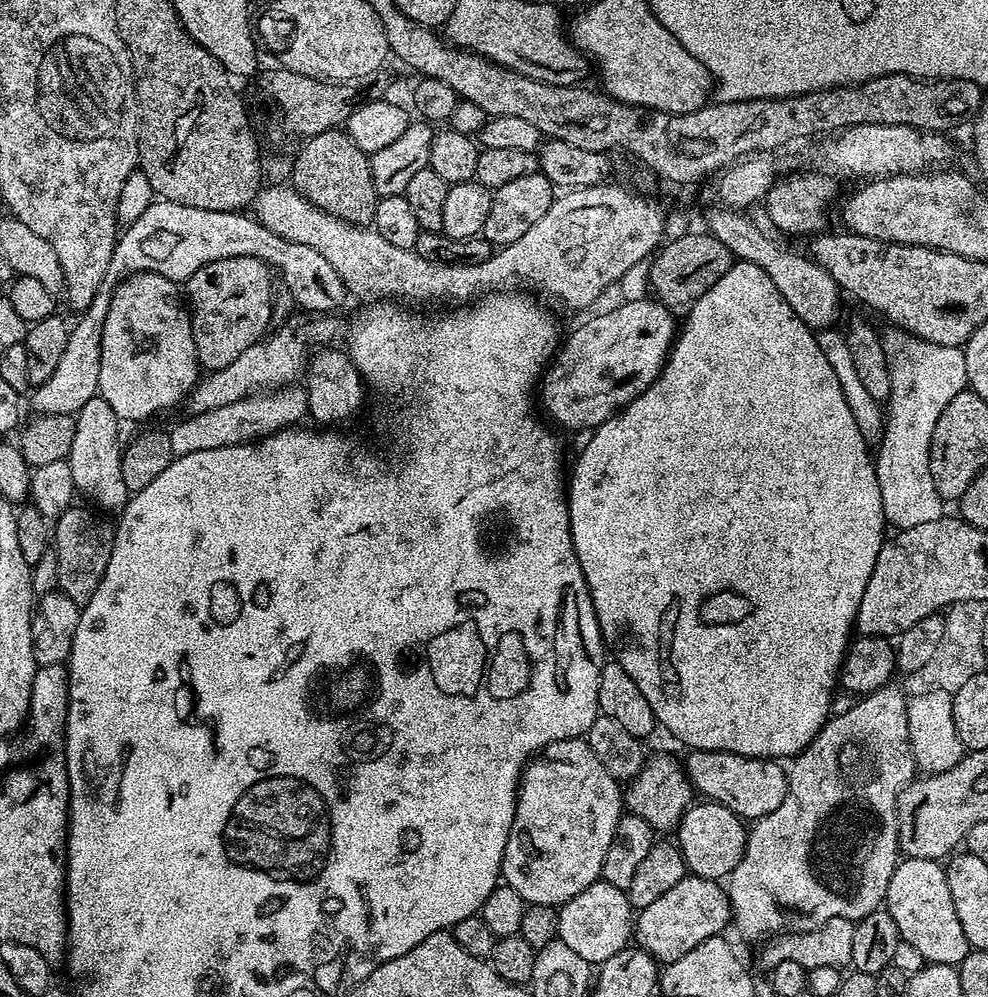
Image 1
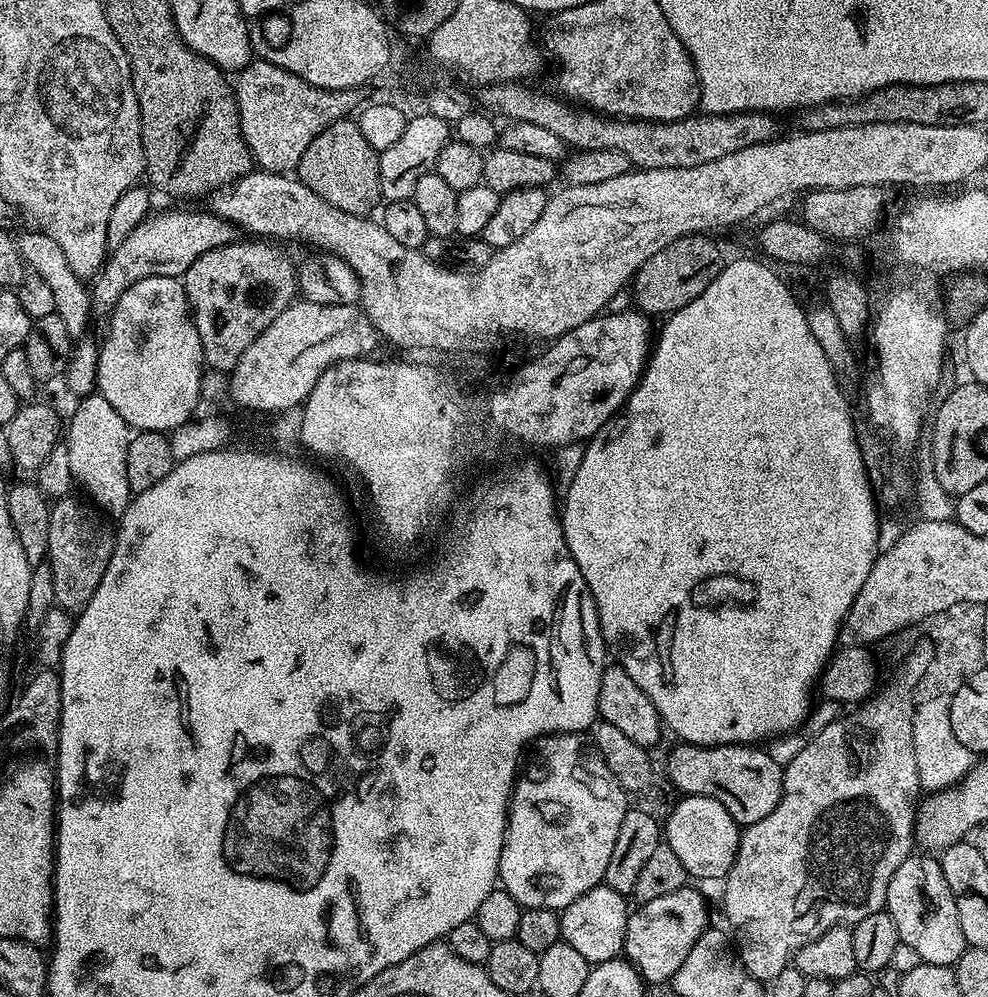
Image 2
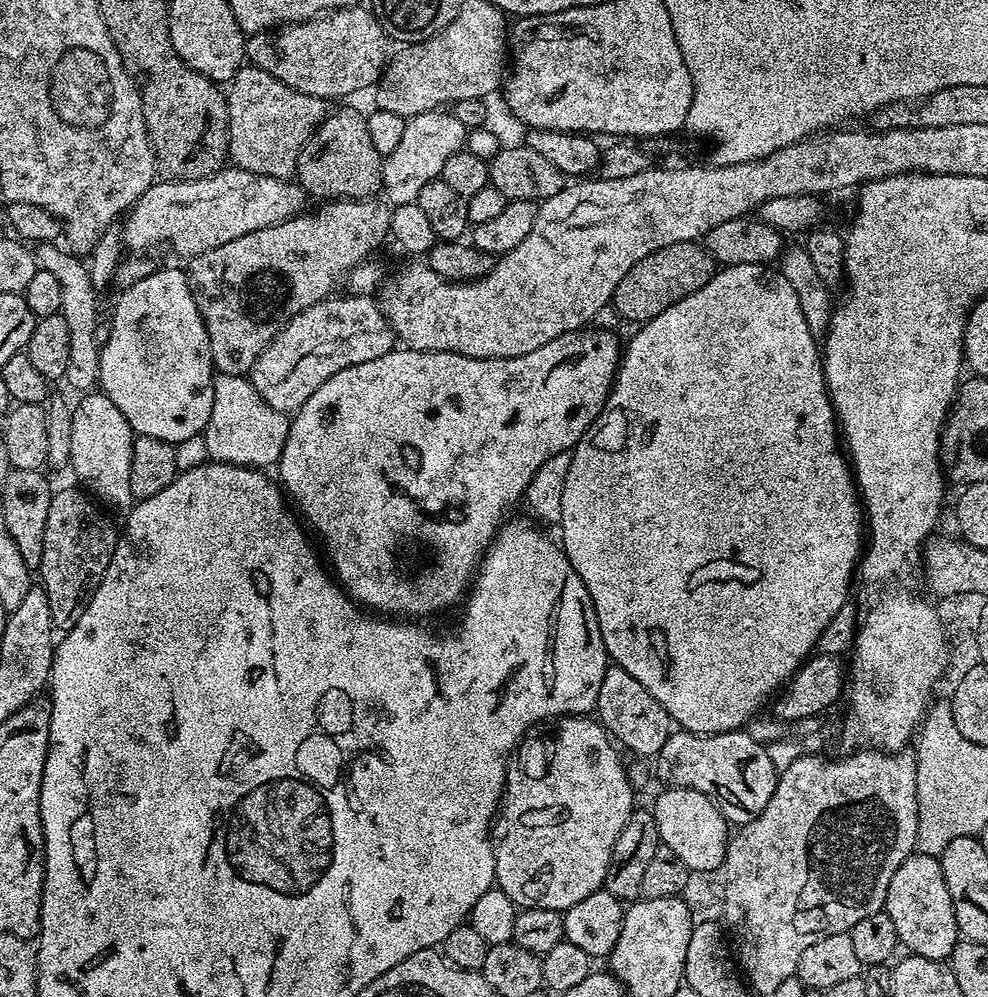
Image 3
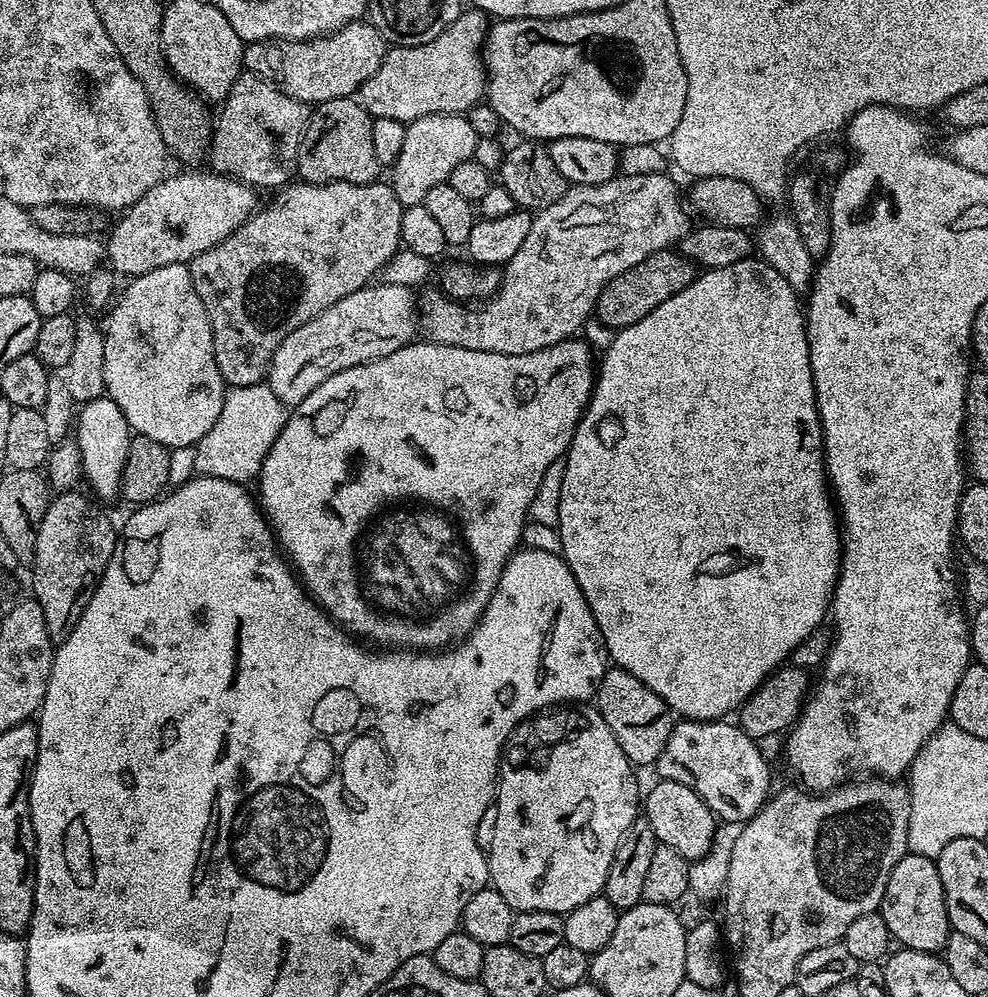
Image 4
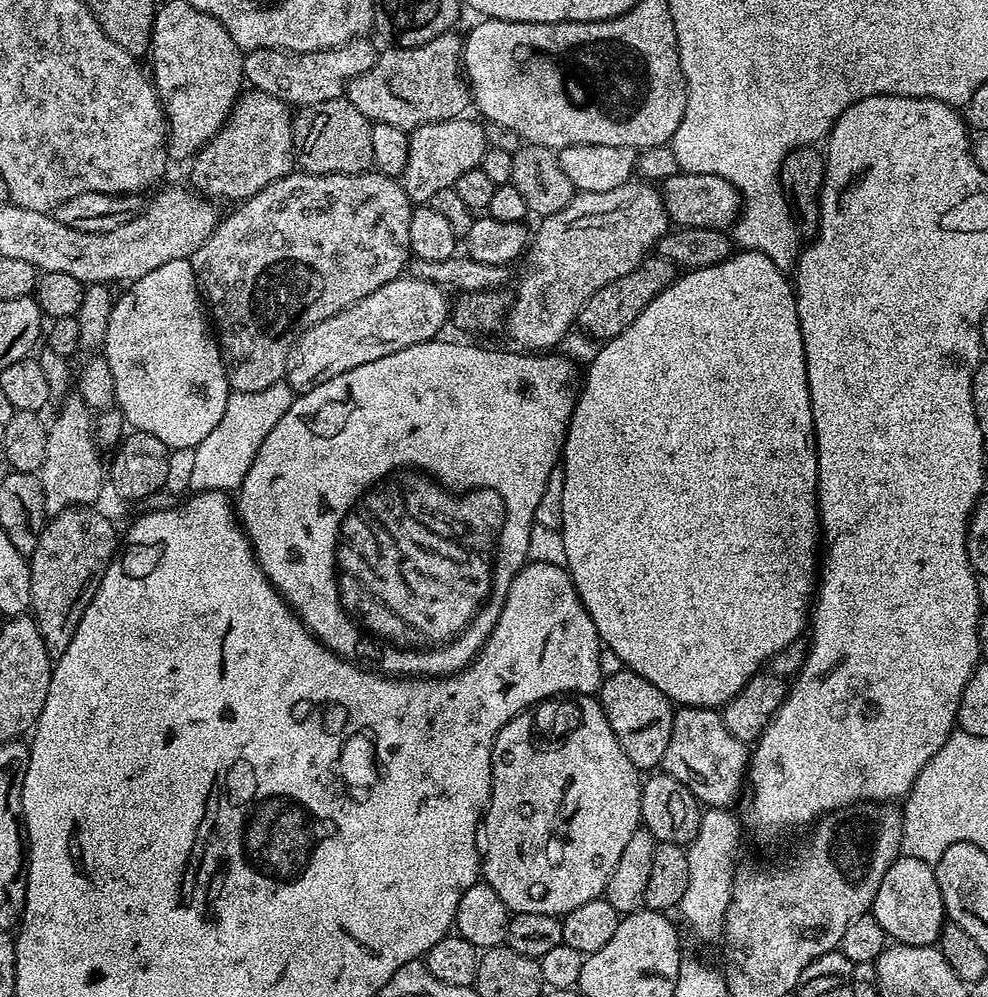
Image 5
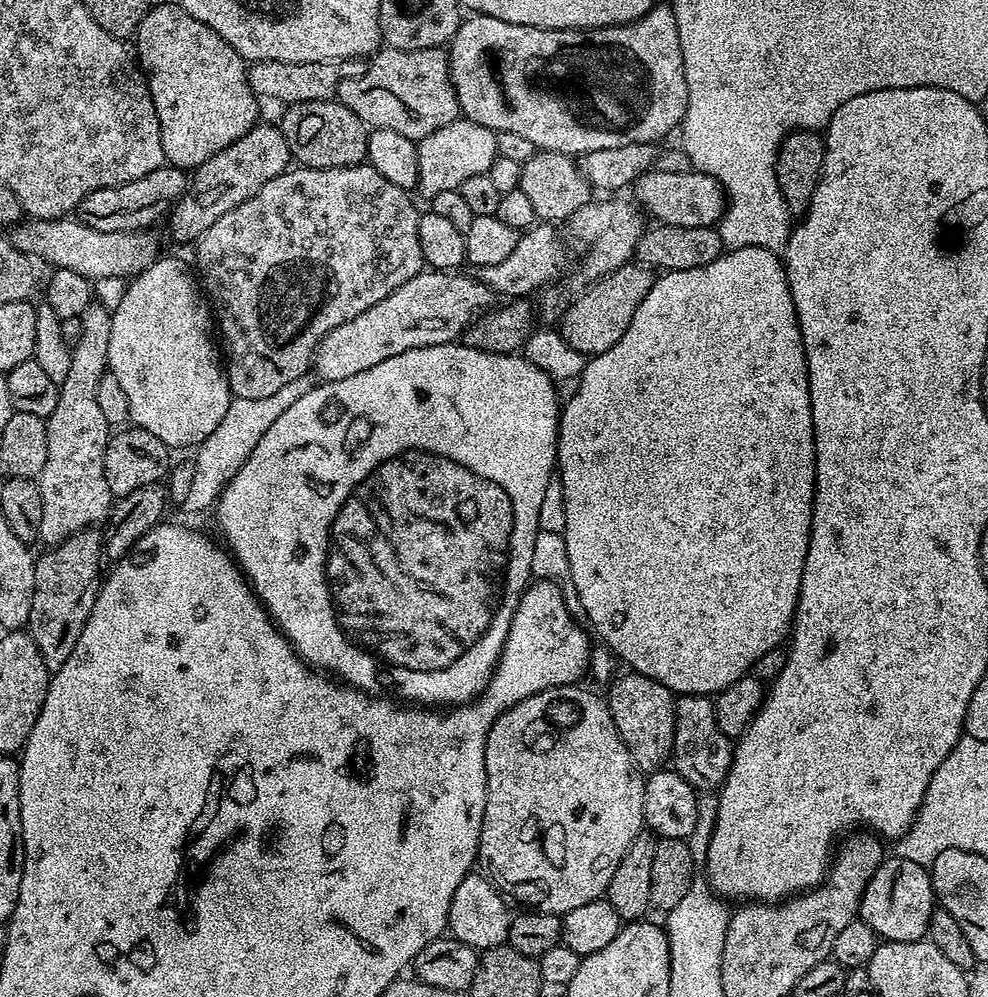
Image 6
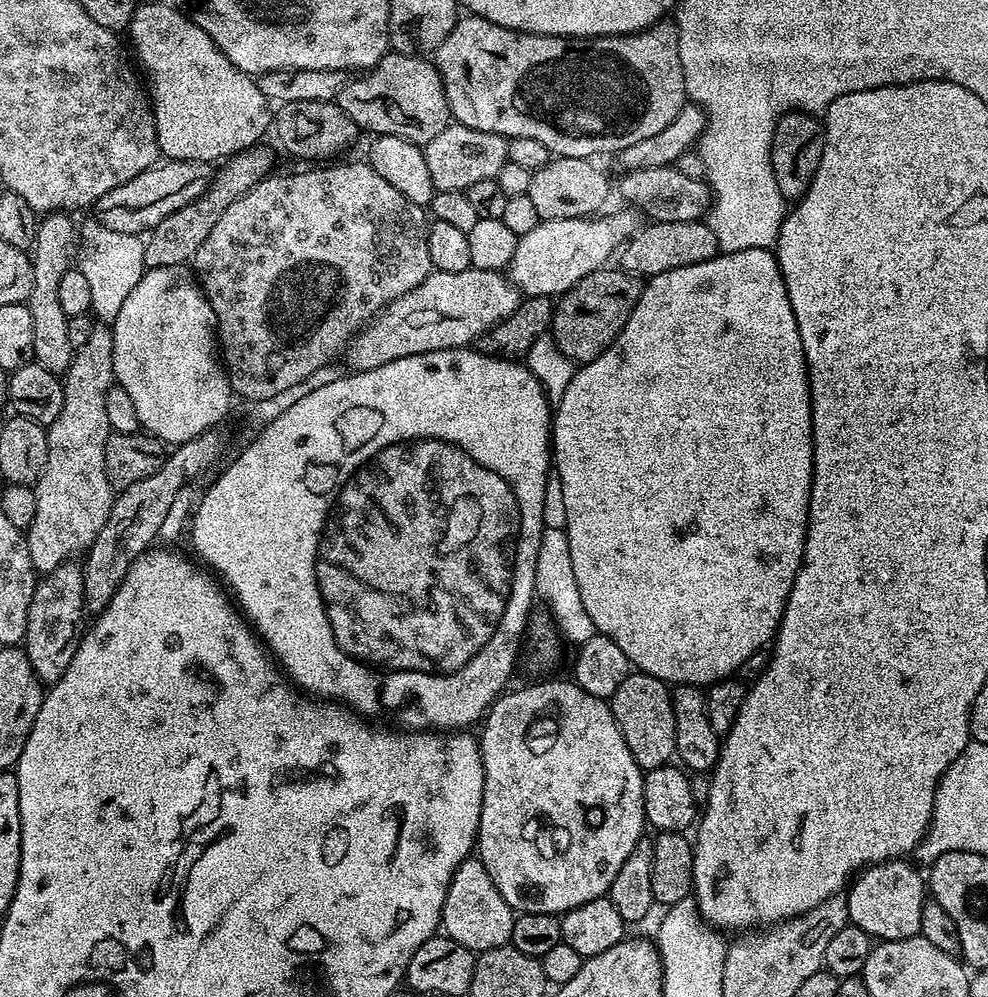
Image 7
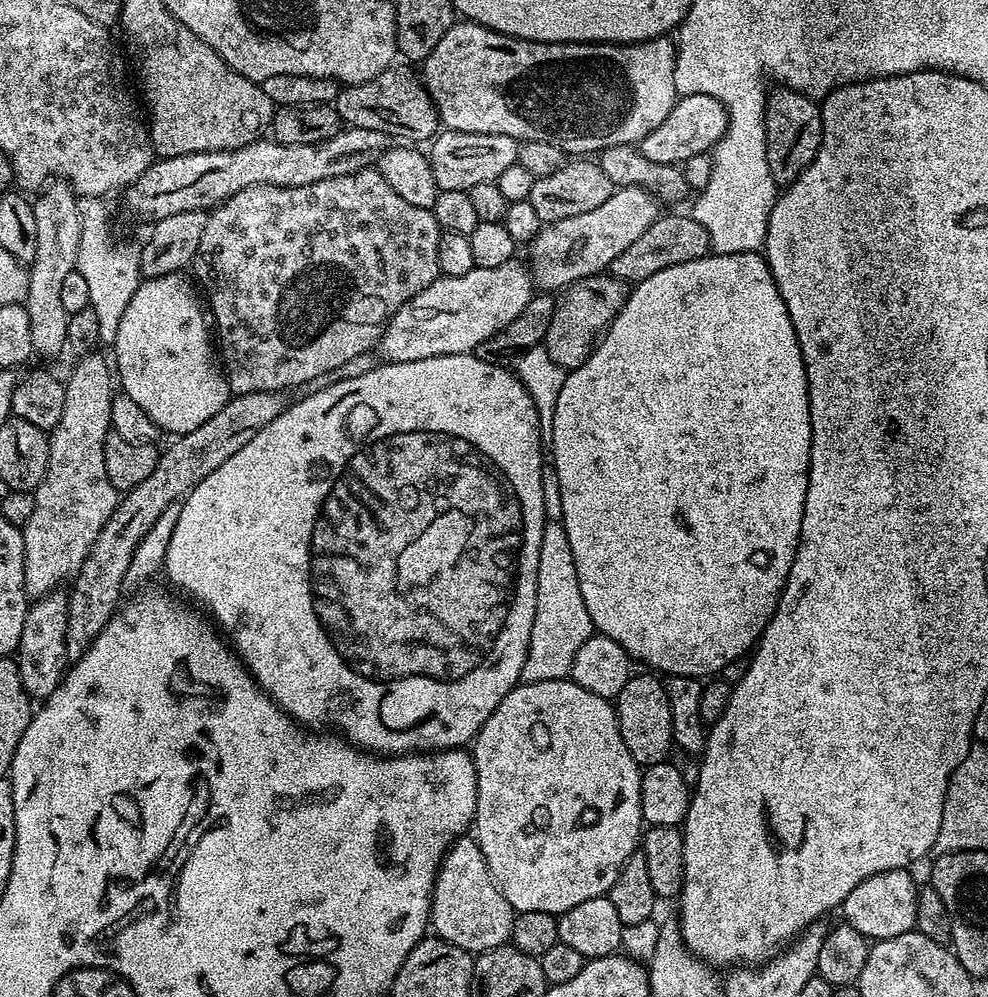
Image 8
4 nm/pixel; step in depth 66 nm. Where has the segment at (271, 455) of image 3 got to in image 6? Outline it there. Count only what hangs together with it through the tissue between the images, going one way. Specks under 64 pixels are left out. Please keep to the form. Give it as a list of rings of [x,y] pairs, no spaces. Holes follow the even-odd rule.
[[[307,375],[294,379],[293,382],[282,386],[277,393],[270,394],[267,398],[238,399],[233,397],[222,422],[195,451],[196,460],[194,459],[192,467],[194,470],[193,483],[190,485],[186,498],[180,501],[180,508],[190,514],[200,512],[207,507],[209,509],[219,499],[224,488],[233,480],[238,470],[245,465],[254,446],[274,424],[275,419],[298,402],[299,398],[302,398],[302,395],[308,393],[315,385],[315,379]]]

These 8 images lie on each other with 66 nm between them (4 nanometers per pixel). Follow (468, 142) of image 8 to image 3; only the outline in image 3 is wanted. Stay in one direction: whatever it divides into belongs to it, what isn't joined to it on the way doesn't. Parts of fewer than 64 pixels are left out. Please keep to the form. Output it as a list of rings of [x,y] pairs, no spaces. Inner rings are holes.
[[[448,110],[423,112],[407,117],[398,147],[390,150],[390,154],[384,157],[382,192],[387,203],[392,206],[414,204],[418,194],[422,194],[422,186],[426,186],[426,182],[440,179],[442,166],[446,166],[450,154],[465,147],[468,133],[469,129],[464,128],[462,122],[458,122],[458,118],[454,118]]]

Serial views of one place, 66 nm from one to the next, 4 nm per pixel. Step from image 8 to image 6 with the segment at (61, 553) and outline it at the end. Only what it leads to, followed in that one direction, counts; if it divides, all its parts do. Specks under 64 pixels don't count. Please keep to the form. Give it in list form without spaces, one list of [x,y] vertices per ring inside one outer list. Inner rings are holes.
[[[93,302],[82,310],[80,315],[82,334],[71,345],[72,357],[70,370],[64,382],[58,385],[58,406],[46,417],[46,466],[42,466],[38,483],[42,494],[42,530],[40,540],[48,546],[60,544],[70,534],[84,528],[99,525],[99,520],[107,521],[114,507],[114,497],[110,486],[106,486],[104,477],[104,459],[110,435],[110,425],[98,406],[98,382],[108,372],[108,355],[110,354],[110,326],[112,313],[99,302]]]

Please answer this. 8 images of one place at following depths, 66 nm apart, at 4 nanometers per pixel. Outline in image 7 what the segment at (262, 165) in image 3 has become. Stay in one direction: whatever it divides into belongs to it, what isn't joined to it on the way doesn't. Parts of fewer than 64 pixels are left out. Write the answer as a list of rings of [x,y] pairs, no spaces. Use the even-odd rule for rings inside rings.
[[[265,146],[248,148],[236,156],[230,156],[219,165],[218,171],[213,175],[212,182],[206,191],[200,195],[190,206],[182,206],[182,210],[174,210],[170,218],[162,218],[158,226],[150,230],[150,235],[144,240],[145,244],[145,269],[158,266],[187,265],[196,255],[198,246],[206,242],[206,234],[214,230],[214,222],[226,214],[226,206],[230,206],[242,194],[246,194],[258,181],[273,171],[272,152]]]

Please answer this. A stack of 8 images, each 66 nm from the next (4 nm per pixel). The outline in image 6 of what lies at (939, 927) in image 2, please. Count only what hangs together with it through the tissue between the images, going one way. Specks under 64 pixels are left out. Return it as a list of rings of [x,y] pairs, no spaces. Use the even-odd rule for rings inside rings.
[[[892,854],[874,870],[874,878],[870,878],[860,899],[858,916],[876,931],[881,941],[914,942],[927,937],[932,909],[937,904],[929,869],[918,862],[910,862],[905,856]]]

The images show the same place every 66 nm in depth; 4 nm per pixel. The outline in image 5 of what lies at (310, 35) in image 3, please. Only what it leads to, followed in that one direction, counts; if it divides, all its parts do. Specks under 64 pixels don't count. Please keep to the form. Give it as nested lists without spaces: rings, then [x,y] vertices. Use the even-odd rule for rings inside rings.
[[[371,39],[351,40],[337,48],[327,48],[317,52],[283,52],[281,48],[253,48],[244,52],[244,79],[255,91],[270,94],[289,106],[303,106],[314,102],[339,100],[345,95],[348,83],[358,74],[366,74],[374,66],[378,48],[371,44]]]

